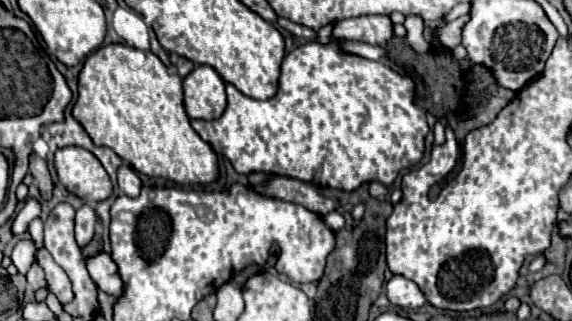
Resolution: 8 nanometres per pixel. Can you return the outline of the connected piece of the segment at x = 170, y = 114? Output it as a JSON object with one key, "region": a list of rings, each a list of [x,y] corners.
{"region":[[[109,44],[109,46],[103,46],[99,50],[95,50],[93,54],[89,54],[89,58],[85,60],[85,66],[81,70],[81,76],[79,76],[79,98],[77,98],[77,104],[73,106],[73,116],[81,122],[81,126],[85,128],[85,132],[91,136],[91,140],[97,144],[97,146],[107,146],[111,148],[119,158],[123,158],[125,162],[129,162],[137,172],[145,174],[145,176],[153,176],[153,178],[165,178],[165,180],[171,180],[179,186],[199,186],[199,184],[211,184],[219,178],[219,160],[217,160],[217,154],[215,150],[211,148],[211,144],[203,142],[201,136],[191,128],[189,124],[189,116],[185,112],[185,106],[183,106],[183,80],[179,74],[169,74],[167,72],[167,66],[151,52],[151,50],[135,50],[127,44]]]}

